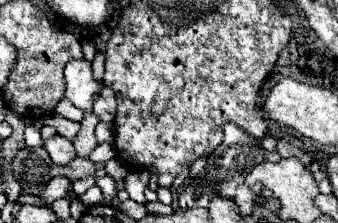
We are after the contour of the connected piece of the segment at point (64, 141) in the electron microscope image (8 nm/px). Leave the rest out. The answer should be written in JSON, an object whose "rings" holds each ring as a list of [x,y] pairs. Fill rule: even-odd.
{"rings":[[[52,136],[50,140],[44,142],[44,148],[46,152],[50,154],[50,158],[60,164],[60,166],[66,166],[70,164],[74,158],[76,158],[76,150],[74,150],[74,144],[68,140],[68,138],[62,138],[62,136]]]}

